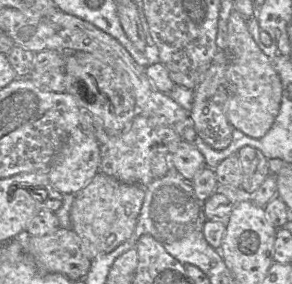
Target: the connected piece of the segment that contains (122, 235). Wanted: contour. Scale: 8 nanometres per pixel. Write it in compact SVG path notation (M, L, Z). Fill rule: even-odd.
M99 171L85 188L75 195L70 211L71 228L79 237L83 253L93 260L100 254L110 253L130 238L134 233L144 197L144 187L121 182Z

